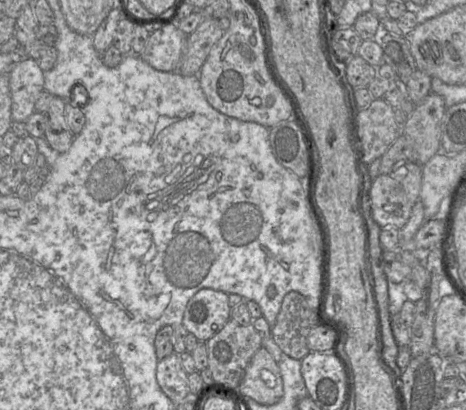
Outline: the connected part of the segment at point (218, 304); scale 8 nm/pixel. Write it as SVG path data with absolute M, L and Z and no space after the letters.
M203 288L189 300L182 325L199 342L207 342L218 333L230 317L228 294L210 288Z

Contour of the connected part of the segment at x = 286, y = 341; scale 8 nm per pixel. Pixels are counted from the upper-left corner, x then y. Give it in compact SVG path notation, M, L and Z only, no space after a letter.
M291 291L283 298L271 337L279 348L293 359L302 360L310 351L307 345L309 330L319 325L306 298Z

